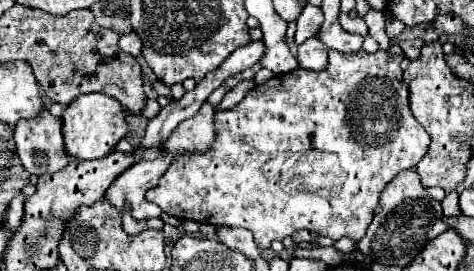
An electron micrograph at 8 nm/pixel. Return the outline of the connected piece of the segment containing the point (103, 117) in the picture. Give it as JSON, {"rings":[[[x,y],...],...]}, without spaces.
{"rings":[[[90,93],[72,101],[72,105],[66,107],[62,121],[64,121],[64,151],[68,153],[68,157],[80,161],[106,157],[114,149],[114,145],[122,137],[126,137],[128,131],[122,105],[116,99],[100,93]]]}

